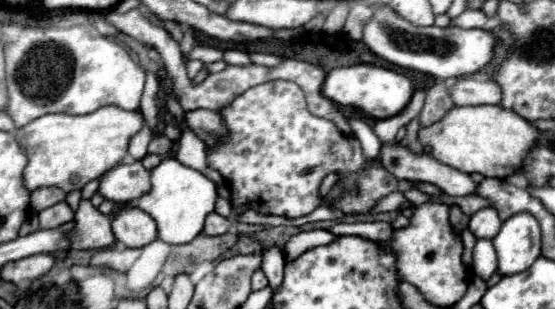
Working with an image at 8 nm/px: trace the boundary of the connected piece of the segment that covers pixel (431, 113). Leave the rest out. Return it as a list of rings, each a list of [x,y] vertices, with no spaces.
[[[444,82],[434,84],[428,94],[426,94],[426,102],[424,108],[420,112],[420,124],[434,124],[438,122],[454,104],[450,104],[450,96],[448,96],[448,86]]]

